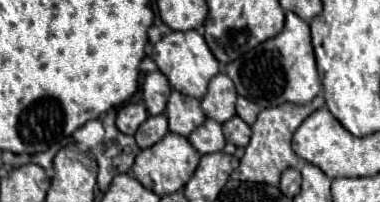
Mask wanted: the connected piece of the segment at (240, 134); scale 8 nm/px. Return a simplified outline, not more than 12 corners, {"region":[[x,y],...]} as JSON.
{"region":[[238,116],[224,122],[228,142],[242,148],[250,142],[250,126]]}

